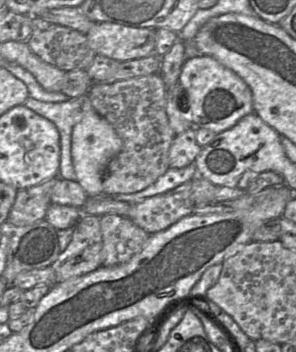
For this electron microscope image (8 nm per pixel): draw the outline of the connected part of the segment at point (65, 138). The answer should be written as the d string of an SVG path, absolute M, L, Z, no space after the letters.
M84 96L55 103L28 97L23 104L56 125L60 135L59 177L71 181L77 180L72 162L72 132L74 126L82 119L83 103Z

